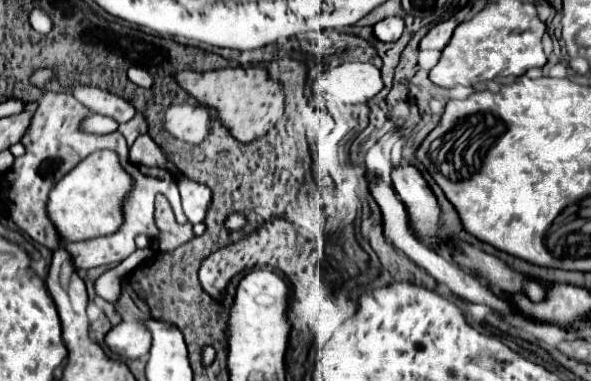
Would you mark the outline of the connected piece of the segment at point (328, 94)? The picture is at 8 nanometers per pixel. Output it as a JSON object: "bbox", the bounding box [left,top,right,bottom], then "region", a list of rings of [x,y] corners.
{"bbox":[315,63,383,105],"region":[[[343,63],[325,71],[315,83],[315,97],[335,105],[359,105],[383,89],[381,71],[371,63]]]}

